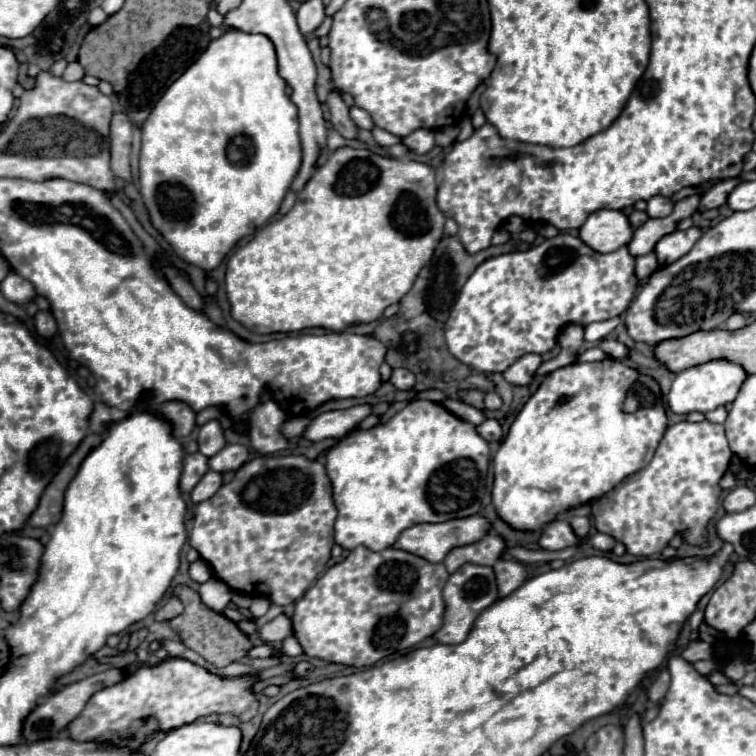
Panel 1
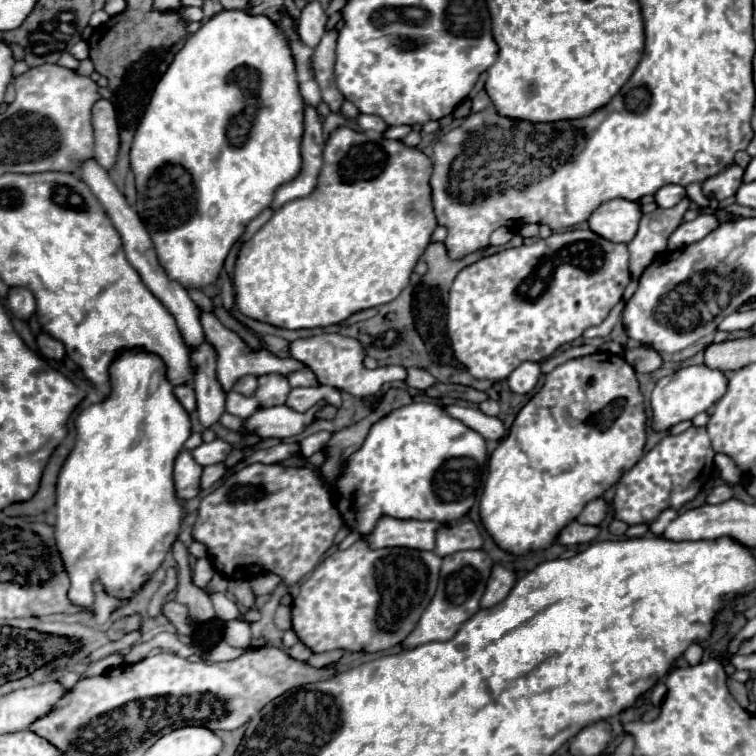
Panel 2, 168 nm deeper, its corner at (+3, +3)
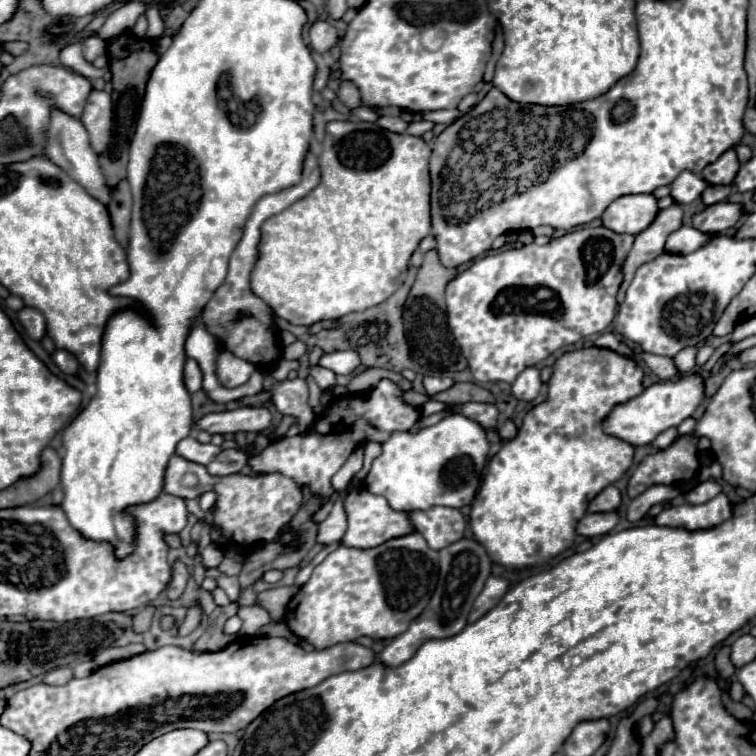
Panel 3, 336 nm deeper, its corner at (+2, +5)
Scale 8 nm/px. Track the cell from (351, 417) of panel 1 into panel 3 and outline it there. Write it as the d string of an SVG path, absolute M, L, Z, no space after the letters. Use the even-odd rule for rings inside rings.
M239 407L235 411L207 413L197 423L197 431L207 431L211 435L237 433L237 431L263 431L271 427L271 413L265 407Z

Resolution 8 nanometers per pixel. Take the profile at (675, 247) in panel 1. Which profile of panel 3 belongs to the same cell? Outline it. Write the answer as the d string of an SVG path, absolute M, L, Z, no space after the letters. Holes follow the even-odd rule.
M721 201L715 205L709 205L705 211L701 211L699 215L693 217L691 225L697 227L703 233L721 233L729 227L733 227L741 215L745 213L745 207L741 203L729 203L729 201Z

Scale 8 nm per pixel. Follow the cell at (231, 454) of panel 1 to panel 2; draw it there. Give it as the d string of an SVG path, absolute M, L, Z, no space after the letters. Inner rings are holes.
M214 439L212 443L202 443L200 447L196 447L196 449L192 451L192 457L194 457L196 463L200 463L202 467L208 467L208 465L224 463L224 459L228 457L230 451L232 451L232 445L230 445L228 441Z

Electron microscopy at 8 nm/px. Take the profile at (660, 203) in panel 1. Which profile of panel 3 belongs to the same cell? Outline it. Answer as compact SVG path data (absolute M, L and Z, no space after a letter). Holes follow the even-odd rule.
M683 171L679 177L671 183L671 197L675 203L693 203L707 187L707 181L703 181L701 175Z

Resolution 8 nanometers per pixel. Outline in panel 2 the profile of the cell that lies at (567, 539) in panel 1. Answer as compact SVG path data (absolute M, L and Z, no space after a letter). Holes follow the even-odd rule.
M578 521L568 523L556 537L560 545L578 545L578 543L590 543L598 535L598 527L592 525L580 525Z

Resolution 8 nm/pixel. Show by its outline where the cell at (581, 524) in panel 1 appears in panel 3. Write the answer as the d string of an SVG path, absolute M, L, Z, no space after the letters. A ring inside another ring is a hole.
M609 485L603 489L591 503L589 503L589 513L607 513L617 509L621 503L621 491L615 485Z

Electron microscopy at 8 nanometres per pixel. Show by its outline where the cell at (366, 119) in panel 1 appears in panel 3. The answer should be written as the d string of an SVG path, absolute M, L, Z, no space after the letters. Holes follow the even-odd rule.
M379 117L377 125L387 131L393 131L393 133L405 133L409 127L409 123L403 121L401 117Z

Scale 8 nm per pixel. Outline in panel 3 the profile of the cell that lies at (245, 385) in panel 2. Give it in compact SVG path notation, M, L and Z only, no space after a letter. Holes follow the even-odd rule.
M221 351L217 357L217 379L223 387L239 387L243 383L249 381L251 373L253 373L253 365L235 357L229 351Z

